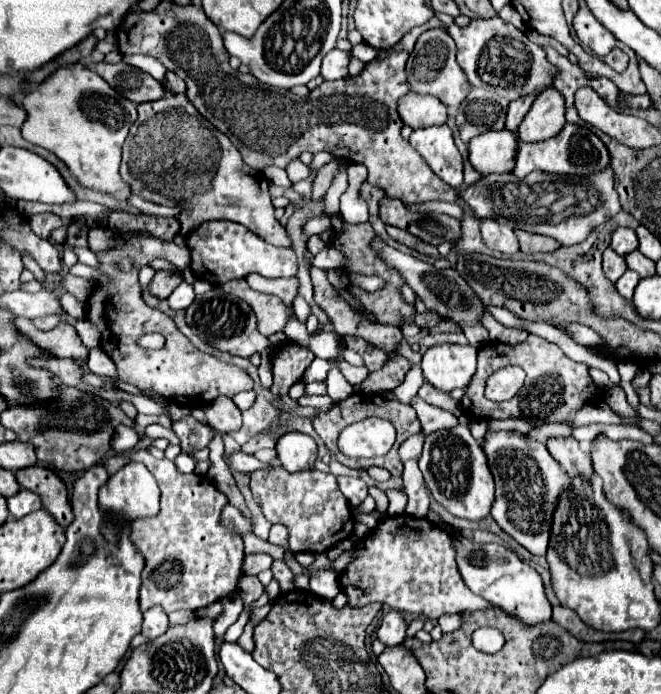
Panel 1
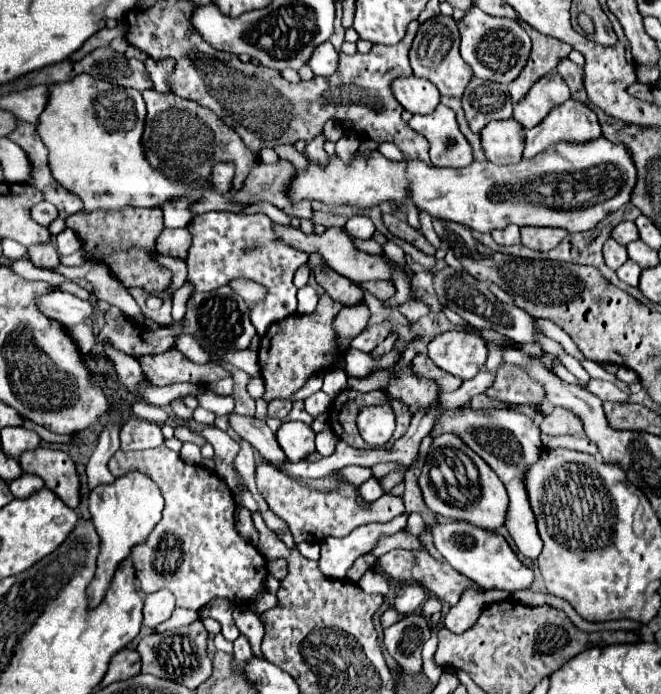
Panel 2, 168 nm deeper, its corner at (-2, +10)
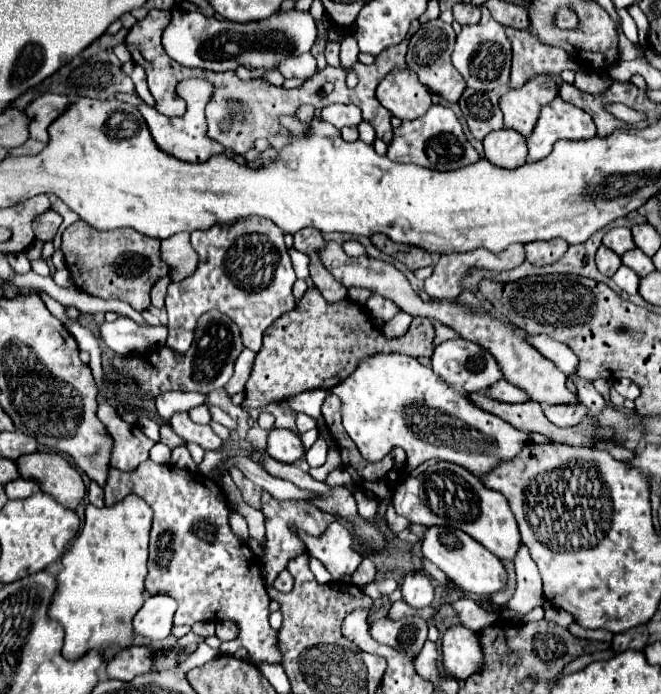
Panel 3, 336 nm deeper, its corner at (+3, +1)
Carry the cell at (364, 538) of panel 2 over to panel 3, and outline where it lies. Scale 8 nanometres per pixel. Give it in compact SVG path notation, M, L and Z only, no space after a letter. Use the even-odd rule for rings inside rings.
M339 521L331 523L321 537L309 537L303 531L297 533L305 541L307 553L325 565L333 581L341 581L345 575L351 575L363 559L359 545L355 543L355 535L351 535L351 529Z

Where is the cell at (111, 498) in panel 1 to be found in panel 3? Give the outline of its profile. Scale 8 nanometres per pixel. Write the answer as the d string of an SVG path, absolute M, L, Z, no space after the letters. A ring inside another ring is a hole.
M127 495L123 501L111 507L95 507L91 503L87 505L83 529L77 541L73 543L71 551L61 559L63 569L57 575L57 581L59 581L57 593L49 609L49 615L65 627L63 655L67 659L77 659L89 649L97 649L105 653L117 645L127 647L133 643L131 619L145 601L143 579L147 575L147 543L149 543L151 519L153 519L151 507L147 507L147 503L137 495Z

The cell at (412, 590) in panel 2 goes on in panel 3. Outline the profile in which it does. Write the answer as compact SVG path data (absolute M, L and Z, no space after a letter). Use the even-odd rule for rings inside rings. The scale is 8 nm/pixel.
M409 573L403 579L401 595L409 607L415 607L415 609L427 607L427 605L431 605L433 595L435 595L433 583L425 573Z

